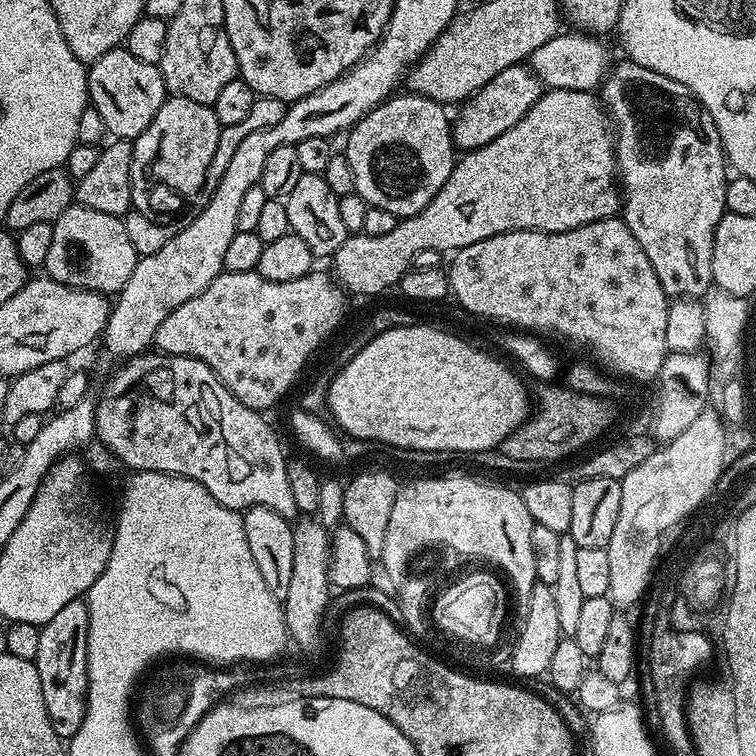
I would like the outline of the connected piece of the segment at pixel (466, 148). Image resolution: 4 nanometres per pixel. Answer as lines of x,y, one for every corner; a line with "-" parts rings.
527,63
515,64
494,74
486,86
482,86
459,105
460,117
455,117
452,125
453,144
461,153
465,153
494,142
494,138
498,138
498,134
506,134
510,126
518,126
518,122
526,118
530,106
534,106
541,95
540,80

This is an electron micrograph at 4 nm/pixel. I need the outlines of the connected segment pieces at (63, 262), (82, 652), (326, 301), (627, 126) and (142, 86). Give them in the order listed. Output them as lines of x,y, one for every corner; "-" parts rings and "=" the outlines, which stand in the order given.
78,202
67,208
52,224
53,240
50,242
50,251
46,254
43,271
47,279
57,280
71,288
85,288
91,292
115,294
122,286
126,286
126,278
134,274
134,266
138,259
130,237
126,235
126,226
123,219
114,214
102,214
98,210
90,210
=
83,599
67,602
54,618
40,628
34,663
38,670
38,682
42,682
42,698
46,702
46,714
50,714
50,726
54,726
54,734
58,734
64,742
78,734
78,726
82,726
82,718
86,718
89,634
90,614
=
313,270
294,282
270,282
254,272
223,271
190,302
182,302
162,326
158,326
155,347
165,356
189,356
206,366
247,408
272,408
292,387
308,359
320,348
320,343
344,320
346,293
327,271
=
623,62
611,69
604,77
603,84
598,89
598,99
604,106
604,111
614,129
614,143
616,145
616,170
618,183
622,189
622,219
624,224
638,238
638,246
650,258
650,266
654,266
654,274
658,274
658,282
662,282
662,290
670,298
700,298
703,297
712,283
712,259
714,258
714,234
716,227
726,211
726,186
730,179
729,169
726,167
724,147
718,134
718,126
714,126
714,118
702,106
702,102
689,88
682,86
682,82
674,82
674,78
666,78
654,70
646,70
646,66
638,66
631,62
=
121,46
102,54
102,58
91,61
88,68
90,107
98,110
102,122
106,122
109,137
135,141
142,130
150,126
154,114
158,114
168,95
159,67
134,58
127,47

